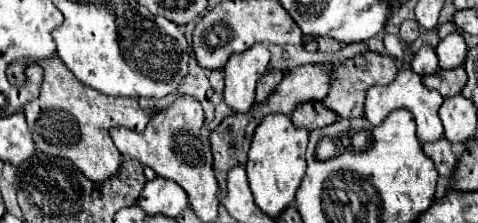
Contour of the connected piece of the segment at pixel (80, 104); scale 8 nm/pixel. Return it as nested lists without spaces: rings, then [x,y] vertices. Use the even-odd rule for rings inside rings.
[[[57,55],[39,61],[39,65],[45,69],[41,93],[37,99],[25,105],[25,117],[35,147],[41,153],[71,159],[87,179],[103,183],[121,167],[121,153],[117,153],[117,147],[109,137],[109,129],[127,127],[143,131],[149,121],[149,113],[139,107],[137,99],[105,97],[103,93],[81,85],[81,81],[77,81],[77,77],[69,73],[65,63]]]

